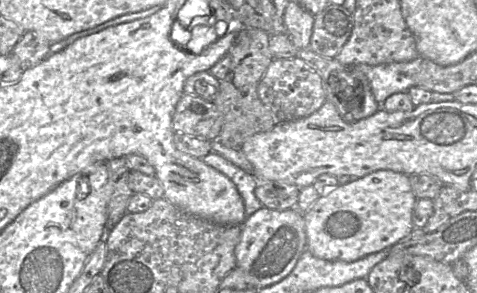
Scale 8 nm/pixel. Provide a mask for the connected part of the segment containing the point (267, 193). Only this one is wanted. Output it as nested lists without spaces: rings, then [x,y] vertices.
[[[265,181],[257,185],[255,195],[265,208],[284,211],[297,207],[300,190],[283,181]]]

